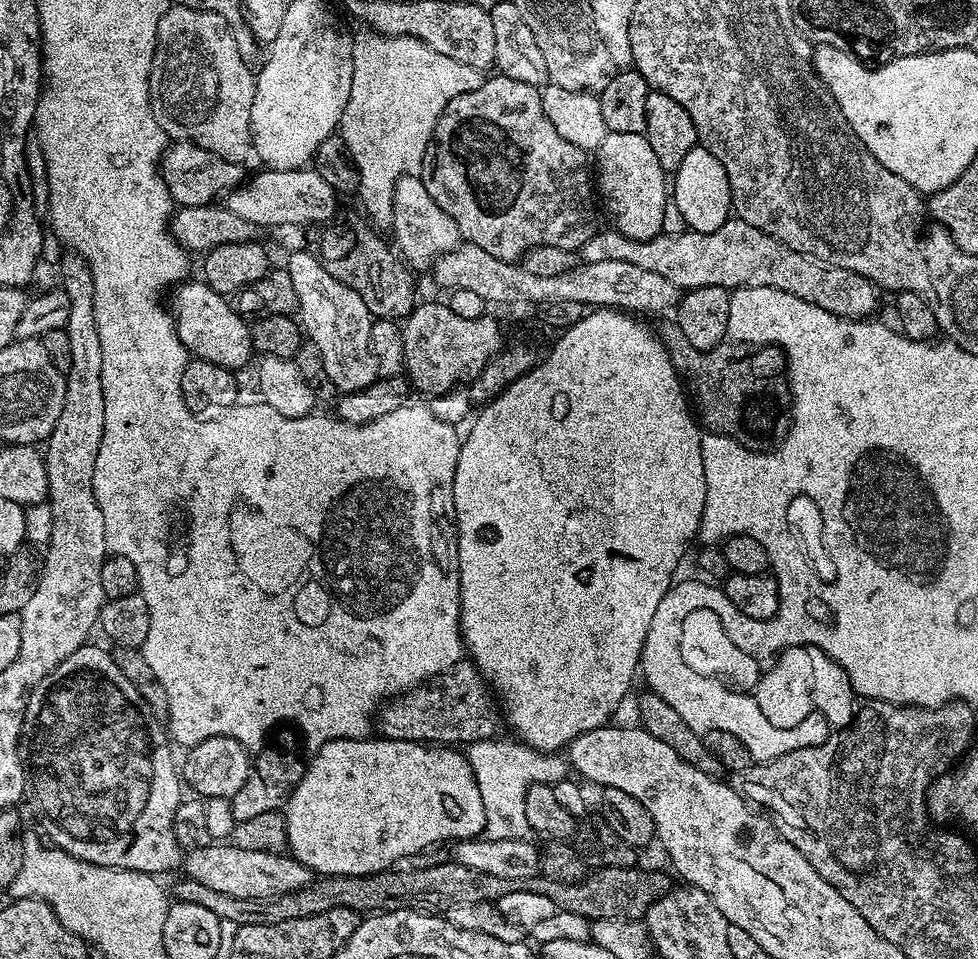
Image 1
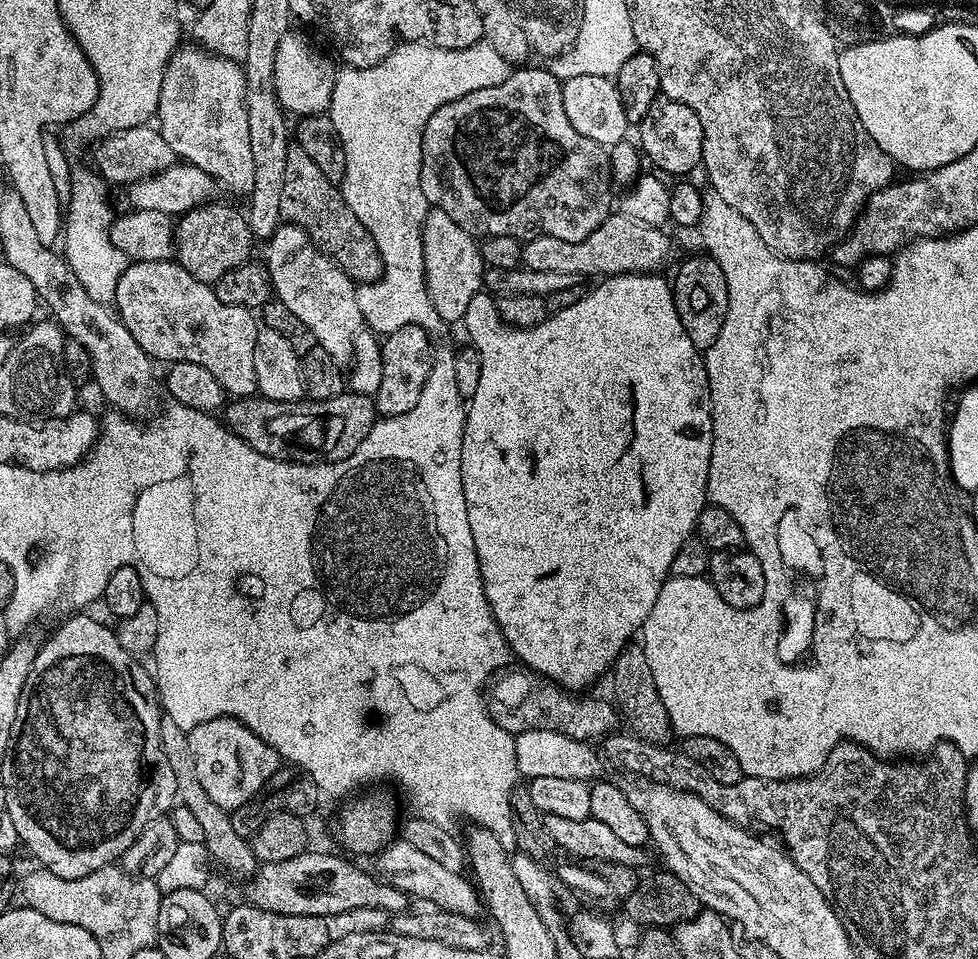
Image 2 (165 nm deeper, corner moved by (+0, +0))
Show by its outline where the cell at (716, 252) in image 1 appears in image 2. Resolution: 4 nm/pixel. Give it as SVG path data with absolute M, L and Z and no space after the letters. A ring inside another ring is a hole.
M609 214L582 242L562 242L562 238L550 238L549 236L533 236L523 241L520 258L523 267L530 270L550 270L557 274L574 274L584 278L607 278L609 276L621 276L627 272L637 274L652 274L656 268L668 256L672 244L663 227L647 225L637 218L630 218L623 214Z

